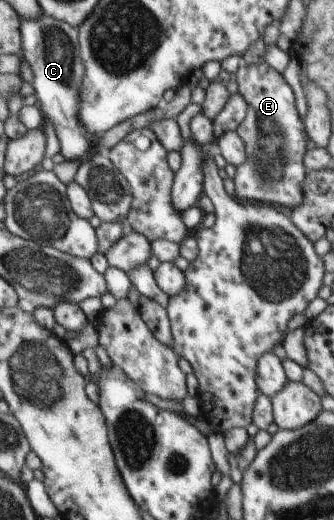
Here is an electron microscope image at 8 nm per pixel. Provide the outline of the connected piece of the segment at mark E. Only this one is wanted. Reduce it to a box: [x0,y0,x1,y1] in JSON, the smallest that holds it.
[235,62,307,211]

